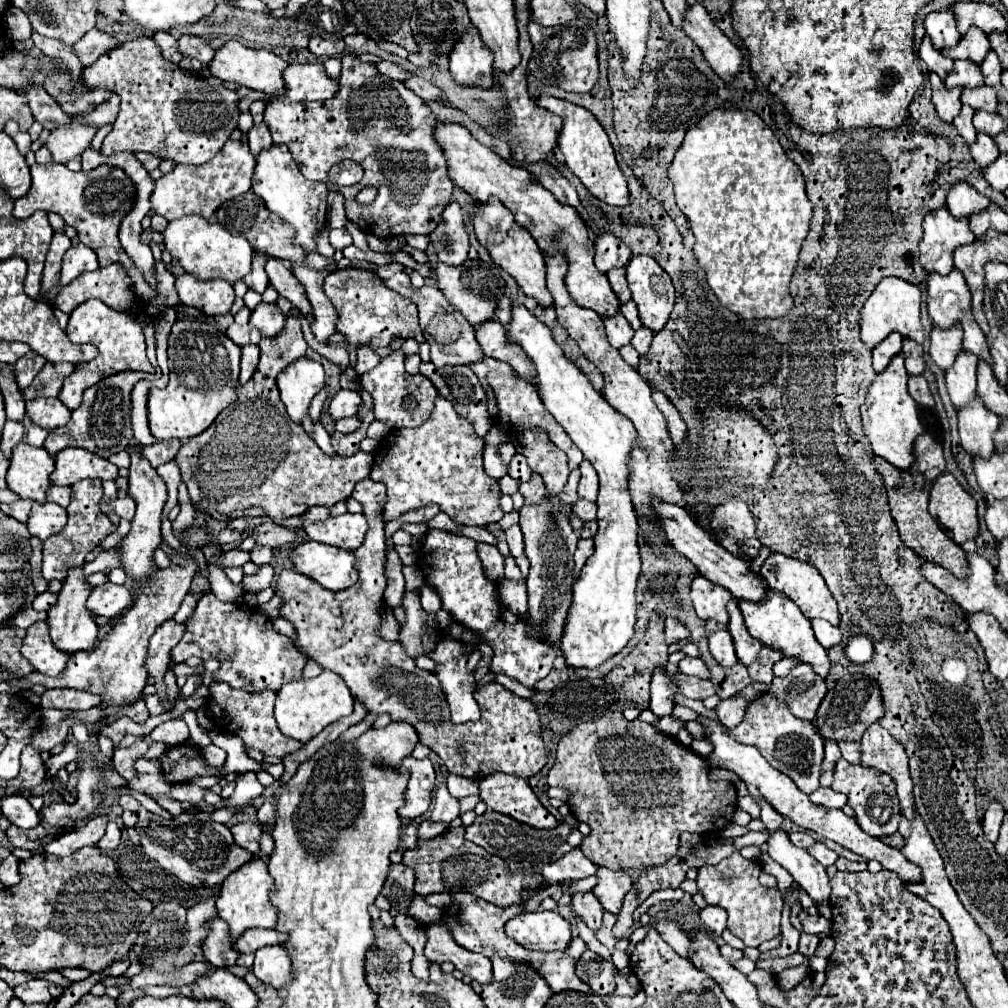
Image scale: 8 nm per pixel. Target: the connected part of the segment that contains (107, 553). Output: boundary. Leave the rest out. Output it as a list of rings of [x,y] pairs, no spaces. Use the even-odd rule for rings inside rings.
[[[120,540],[114,548],[100,552],[94,562],[88,562],[88,564],[84,566],[84,572],[94,574],[94,572],[104,572],[106,568],[116,568],[116,566],[120,566],[120,554],[118,554],[118,548],[120,548],[120,546],[122,546],[122,540]]]

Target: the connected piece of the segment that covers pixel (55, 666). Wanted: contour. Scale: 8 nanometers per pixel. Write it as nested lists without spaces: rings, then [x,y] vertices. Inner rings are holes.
[[[36,622],[26,630],[26,638],[22,644],[22,656],[30,660],[34,670],[46,676],[58,676],[70,658],[70,654],[54,648],[46,622]]]

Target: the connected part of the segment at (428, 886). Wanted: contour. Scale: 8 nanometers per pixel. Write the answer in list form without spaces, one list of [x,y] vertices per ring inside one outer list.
[[[448,828],[440,836],[434,836],[430,840],[418,840],[418,844],[412,850],[404,852],[402,864],[412,868],[416,874],[416,894],[470,892],[496,906],[512,906],[520,900],[522,874],[510,874],[502,858],[492,856],[476,844],[468,842],[464,838],[464,828]]]

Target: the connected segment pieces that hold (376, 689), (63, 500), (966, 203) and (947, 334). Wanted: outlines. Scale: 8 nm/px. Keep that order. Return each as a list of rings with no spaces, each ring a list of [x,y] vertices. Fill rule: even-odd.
[[[368,476],[356,484],[352,498],[362,504],[362,514],[370,526],[364,544],[354,550],[356,570],[360,576],[358,582],[352,588],[332,592],[322,588],[312,578],[300,576],[292,570],[284,570],[276,580],[276,594],[284,600],[280,616],[294,624],[300,644],[298,648],[322,668],[340,674],[352,694],[366,704],[368,712],[390,714],[392,720],[412,724],[420,736],[420,742],[444,760],[448,772],[470,780],[482,780],[494,772],[516,774],[526,780],[538,774],[546,766],[548,754],[542,742],[540,716],[530,700],[518,698],[499,683],[490,682],[474,691],[482,718],[472,722],[472,726],[454,726],[446,696],[440,692],[440,682],[436,676],[420,670],[404,652],[400,642],[386,642],[378,636],[378,604],[382,602],[386,588],[386,544],[384,522],[376,516],[376,508],[386,504],[386,488]]]
[[[50,486],[50,490],[46,492],[46,500],[56,502],[66,508],[70,502],[70,488],[68,486]]]
[[[956,182],[946,198],[946,206],[956,218],[982,212],[988,204],[990,200],[986,196],[980,196],[980,192],[976,192],[976,188],[972,188],[968,182]]]
[[[954,324],[952,328],[932,328],[930,332],[930,356],[932,360],[942,368],[948,370],[956,358],[956,354],[962,350],[962,326]]]

